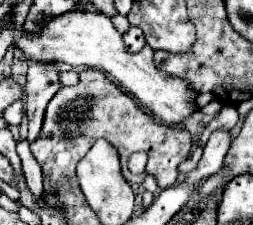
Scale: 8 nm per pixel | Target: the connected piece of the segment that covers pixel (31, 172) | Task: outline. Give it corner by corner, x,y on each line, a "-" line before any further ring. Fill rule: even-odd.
18,141
18,155
22,159
22,171
26,177
26,185
30,189
30,193
34,195
34,199
40,199
42,195
42,169
38,165
38,161
34,159
34,155
30,153
28,141

